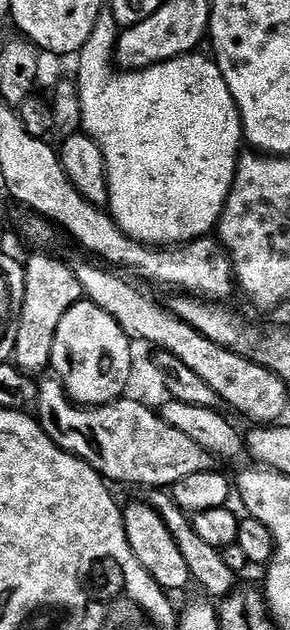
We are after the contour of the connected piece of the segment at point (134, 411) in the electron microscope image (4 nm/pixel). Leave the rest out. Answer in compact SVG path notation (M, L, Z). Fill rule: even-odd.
M49 378L38 387L36 409L34 408L36 421L42 427L42 431L46 433L47 438L56 446L68 454L82 459L88 466L98 471L107 482L168 489L180 479L213 468L213 454L208 453L198 443L194 443L192 439L187 438L182 431L170 427L153 408L126 398L117 398L106 405L79 407L71 401L71 398L63 389L63 382L59 378Z

